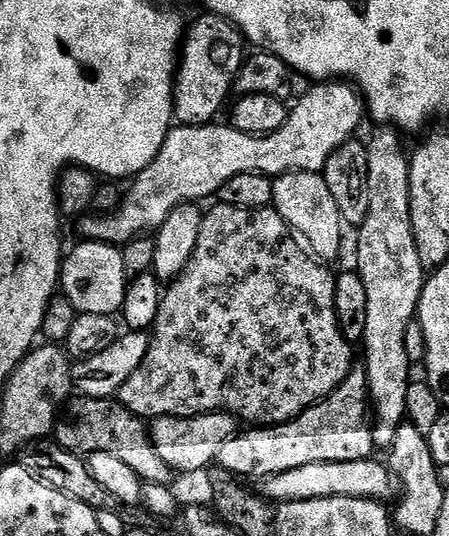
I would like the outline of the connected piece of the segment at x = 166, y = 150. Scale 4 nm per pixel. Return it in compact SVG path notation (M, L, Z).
M320 80L315 83L313 90L304 94L304 99L295 107L289 109L288 118L278 128L269 134L251 134L242 132L238 127L225 124L216 126L181 126L173 125L169 129L166 140L154 156L154 160L142 173L135 175L132 187L127 187L125 196L114 214L96 214L84 216L79 219L80 238L89 242L108 242L112 246L123 247L126 242L133 242L135 238L156 231L157 228L174 212L174 208L185 204L203 203L203 198L219 195L222 184L226 180L234 180L234 176L243 174L264 174L273 180L281 174L293 174L294 172L310 172L319 174L324 169L326 160L342 148L342 144L353 141L356 129L360 121L366 118L366 103L355 85L344 80Z

